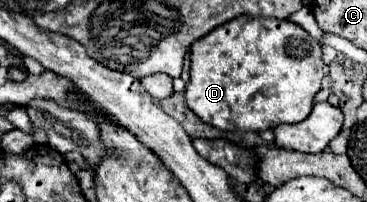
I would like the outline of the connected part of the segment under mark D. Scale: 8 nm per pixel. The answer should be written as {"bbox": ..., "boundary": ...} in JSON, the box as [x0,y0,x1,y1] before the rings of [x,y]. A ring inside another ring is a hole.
{"bbox":[185,16,325,132],"boundary":[[[239,16],[221,28],[205,34],[191,46],[191,78],[185,88],[185,104],[209,126],[219,130],[263,132],[285,122],[301,122],[313,108],[313,98],[321,90],[325,64],[321,60],[321,46],[301,26],[277,18]]]}

